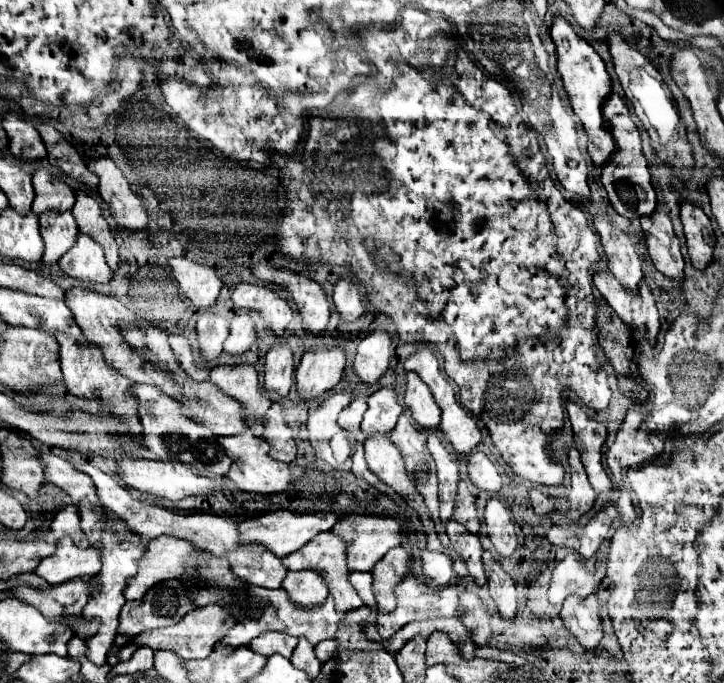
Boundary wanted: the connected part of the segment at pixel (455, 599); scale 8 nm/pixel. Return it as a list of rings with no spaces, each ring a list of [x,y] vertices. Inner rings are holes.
[[[405,577],[405,581],[395,591],[395,599],[397,599],[397,609],[377,617],[377,627],[379,627],[379,633],[383,639],[389,639],[395,631],[399,631],[409,621],[431,619],[439,613],[443,613],[443,617],[463,617],[463,613],[459,611],[459,595],[457,595],[455,587],[443,587],[443,591],[439,591],[437,587],[427,587],[417,577]],[[441,593],[443,593],[443,603],[441,603]]]

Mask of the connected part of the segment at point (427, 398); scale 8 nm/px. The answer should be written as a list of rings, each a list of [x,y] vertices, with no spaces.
[[[413,371],[407,373],[407,391],[405,391],[405,403],[413,413],[413,419],[421,427],[439,427],[441,421],[441,409],[431,397],[429,387],[421,381],[421,377]]]

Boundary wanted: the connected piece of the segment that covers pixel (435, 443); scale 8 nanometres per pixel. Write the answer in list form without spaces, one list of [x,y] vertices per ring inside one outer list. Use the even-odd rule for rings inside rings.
[[[431,429],[427,447],[431,451],[431,457],[437,463],[437,477],[439,477],[439,503],[441,503],[441,521],[449,521],[453,515],[453,501],[457,497],[457,483],[459,483],[459,467],[457,459],[451,457],[439,435]]]

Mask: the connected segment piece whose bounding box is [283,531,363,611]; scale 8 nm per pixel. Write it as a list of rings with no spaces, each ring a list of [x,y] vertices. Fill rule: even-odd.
[[[333,531],[327,533],[319,533],[319,537],[315,537],[315,541],[309,541],[303,549],[299,549],[299,553],[291,553],[291,557],[285,557],[283,563],[287,565],[287,569],[291,571],[299,571],[299,569],[315,569],[321,571],[329,593],[335,597],[335,609],[339,611],[353,611],[359,609],[363,605],[363,599],[357,595],[357,591],[353,589],[353,585],[349,583],[349,567],[347,567],[347,545],[343,541],[343,537],[339,537]]]

